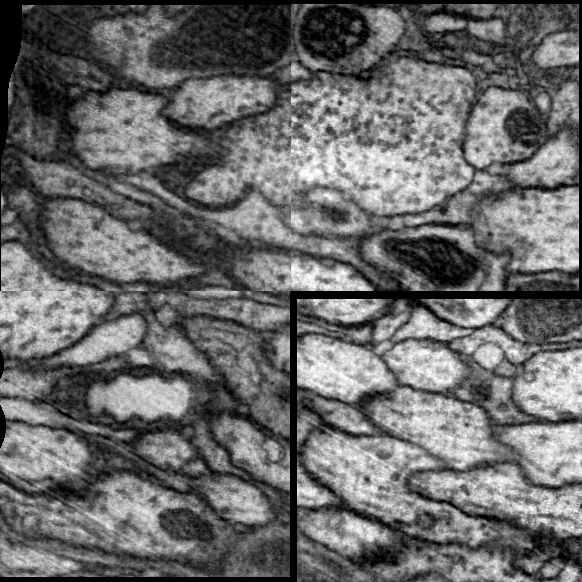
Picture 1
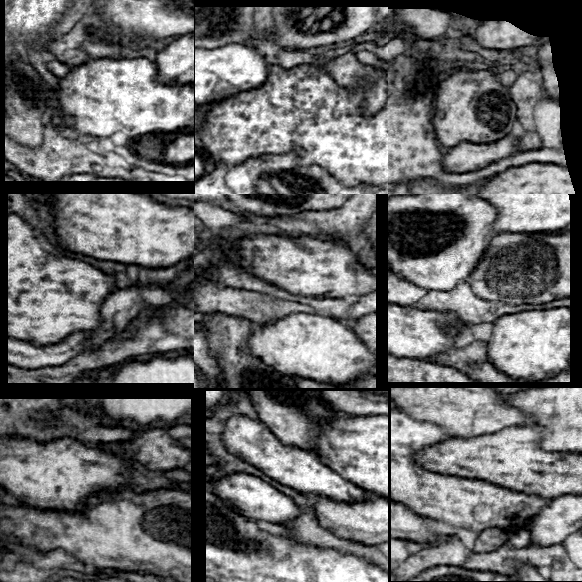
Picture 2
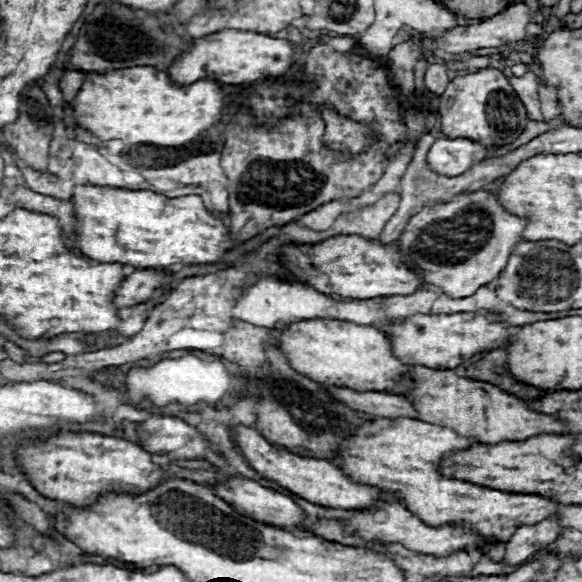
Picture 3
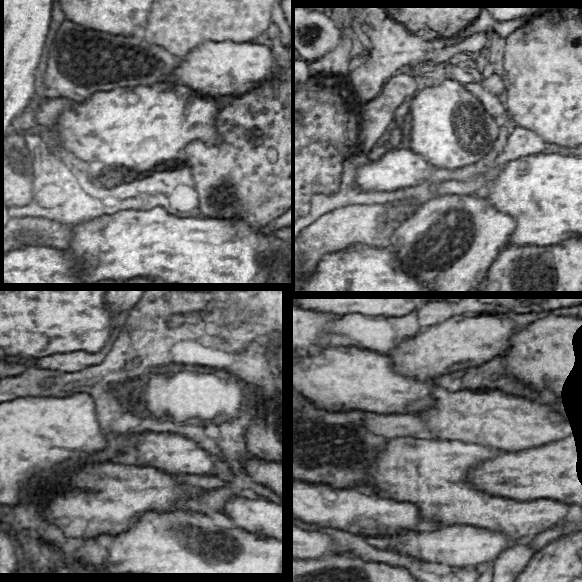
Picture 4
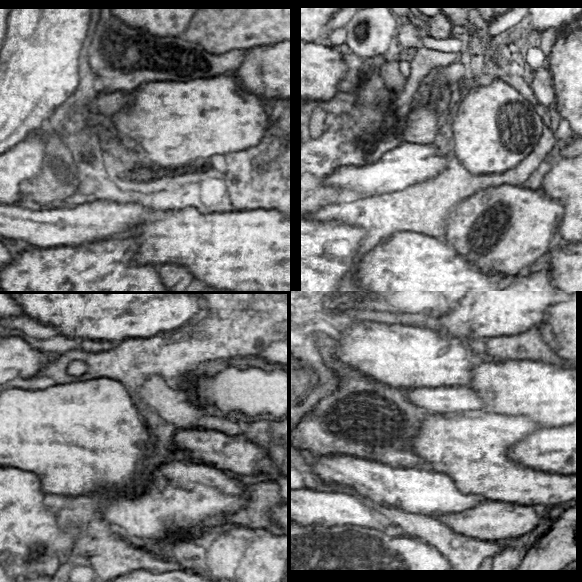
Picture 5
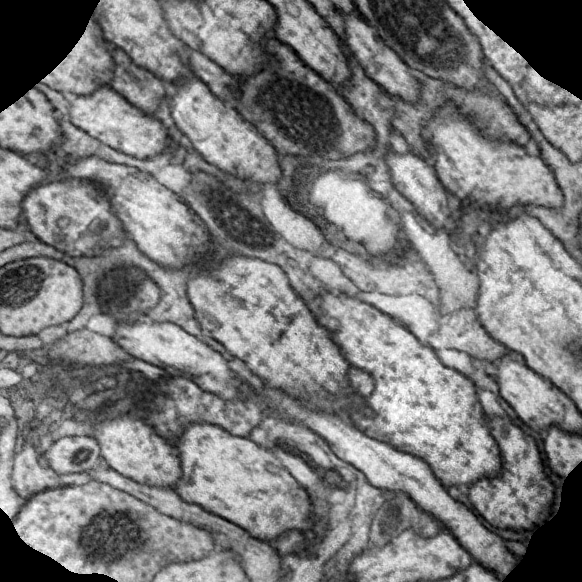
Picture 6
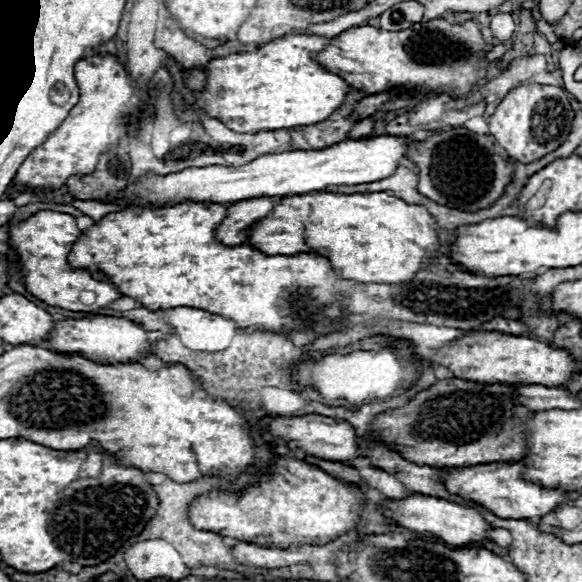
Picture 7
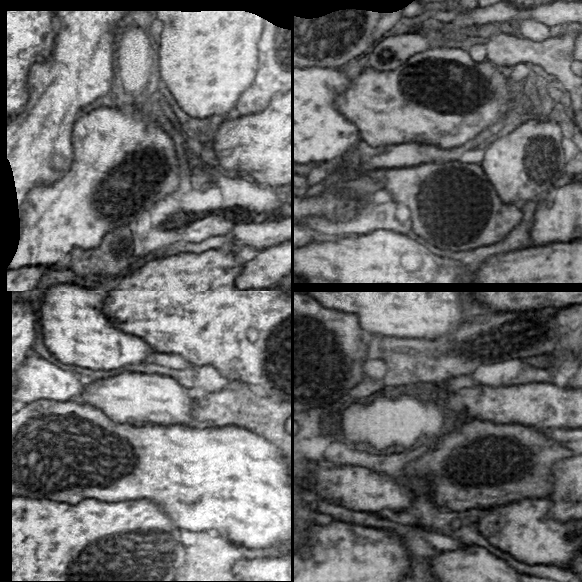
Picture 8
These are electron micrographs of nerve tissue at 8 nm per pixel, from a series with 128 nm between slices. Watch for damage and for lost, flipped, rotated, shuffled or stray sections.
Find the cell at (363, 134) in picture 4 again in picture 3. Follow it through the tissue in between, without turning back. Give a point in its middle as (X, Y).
(436, 80)

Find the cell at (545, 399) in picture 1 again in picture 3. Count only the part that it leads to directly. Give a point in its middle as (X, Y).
(561, 355)

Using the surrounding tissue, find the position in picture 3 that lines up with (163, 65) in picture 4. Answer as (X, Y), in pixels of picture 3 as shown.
(202, 49)

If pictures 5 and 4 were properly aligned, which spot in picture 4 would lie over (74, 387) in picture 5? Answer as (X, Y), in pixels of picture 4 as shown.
(46, 400)

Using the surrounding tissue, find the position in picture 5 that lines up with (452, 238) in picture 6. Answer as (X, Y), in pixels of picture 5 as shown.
(194, 435)

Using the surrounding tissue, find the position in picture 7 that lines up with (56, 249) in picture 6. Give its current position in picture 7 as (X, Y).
(540, 165)

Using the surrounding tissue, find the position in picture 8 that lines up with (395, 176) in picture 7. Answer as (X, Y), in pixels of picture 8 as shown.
(391, 214)

